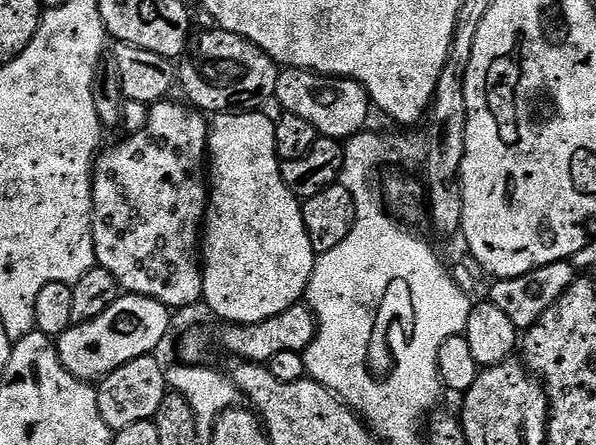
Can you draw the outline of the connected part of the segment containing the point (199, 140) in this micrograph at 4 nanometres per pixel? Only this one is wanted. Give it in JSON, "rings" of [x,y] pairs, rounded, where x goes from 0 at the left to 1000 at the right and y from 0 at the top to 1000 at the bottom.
{"rings":[[[287,227],[258,231],[250,245],[243,288],[215,299],[208,319],[181,337],[178,330],[161,353],[153,420],[161,591],[190,611],[211,658],[260,670],[272,688],[295,692],[320,688],[341,667],[337,510],[344,497],[351,443],[351,400],[342,389],[351,274],[319,236]]]}

